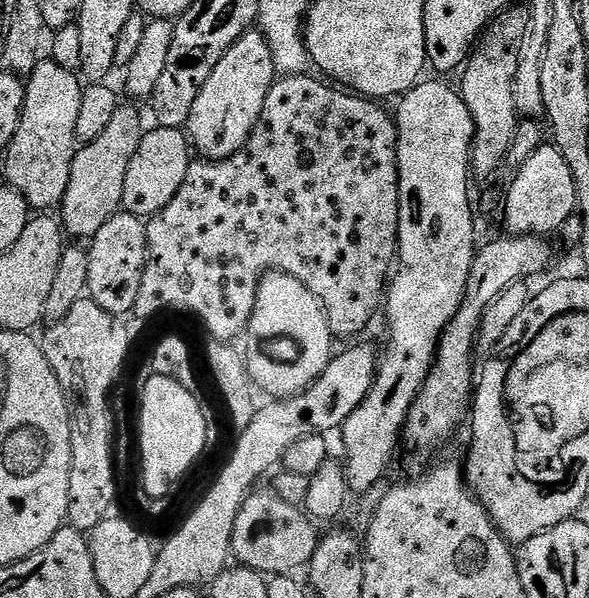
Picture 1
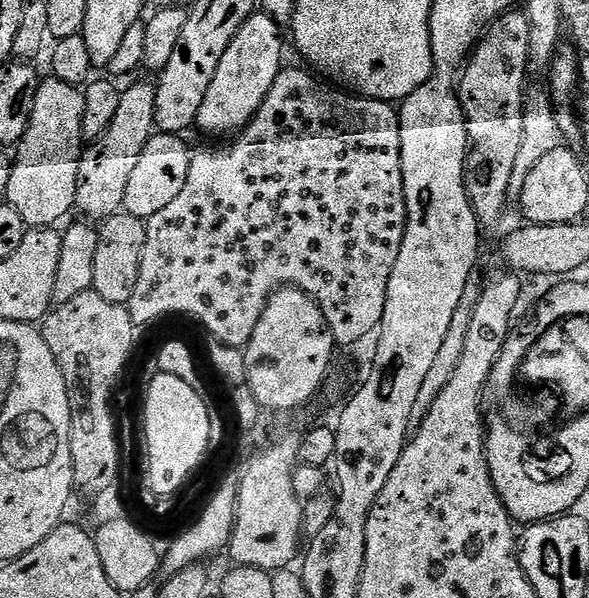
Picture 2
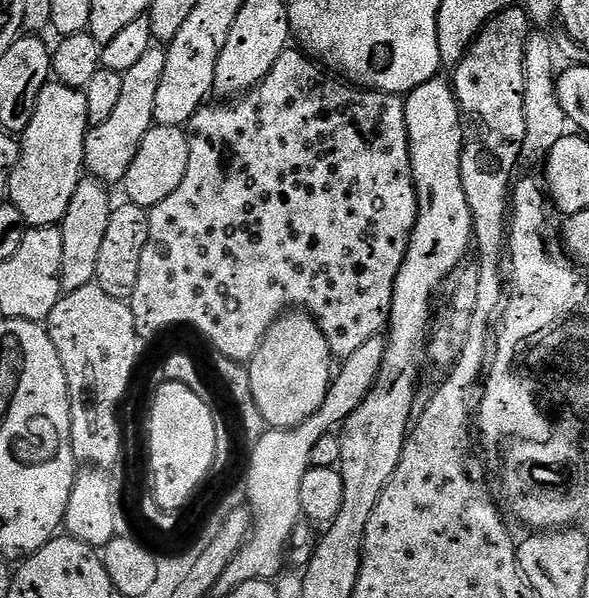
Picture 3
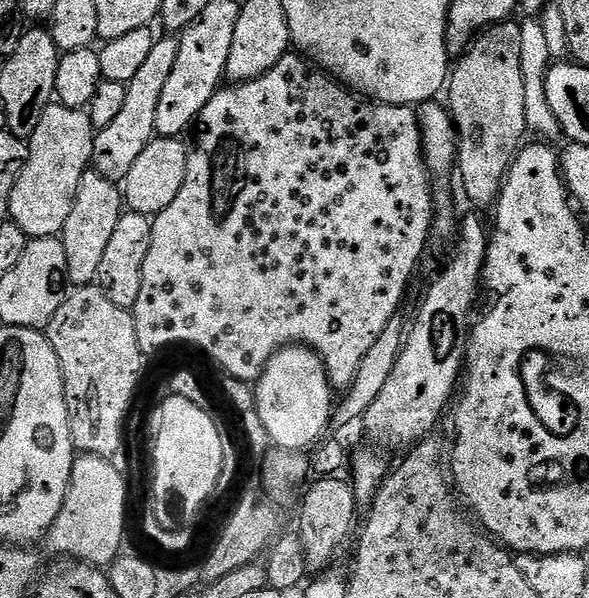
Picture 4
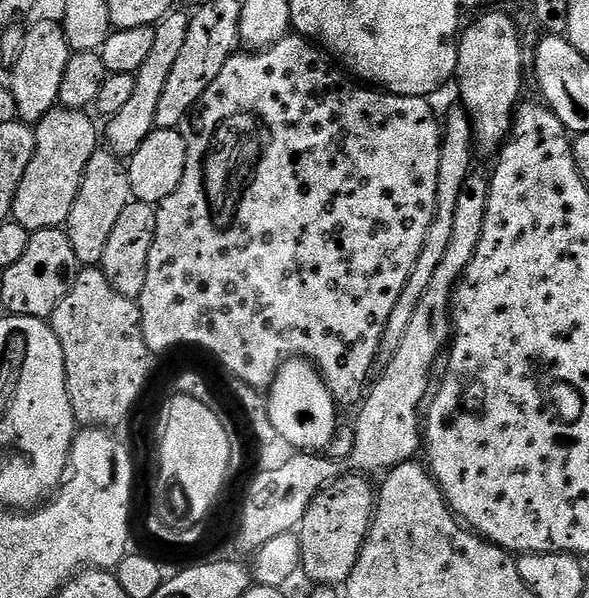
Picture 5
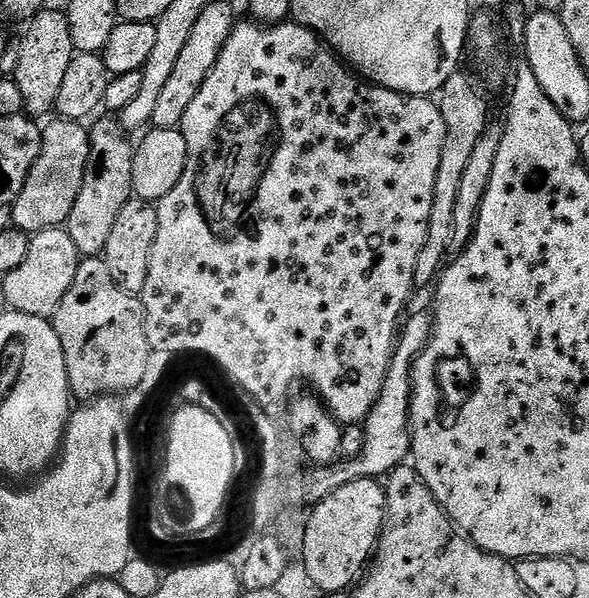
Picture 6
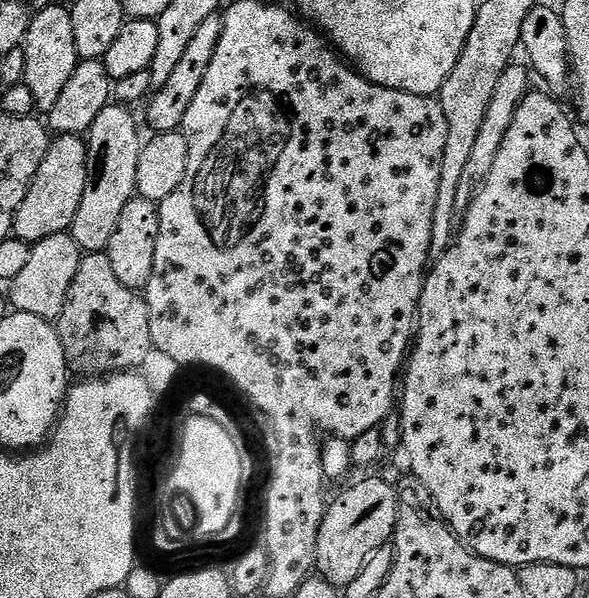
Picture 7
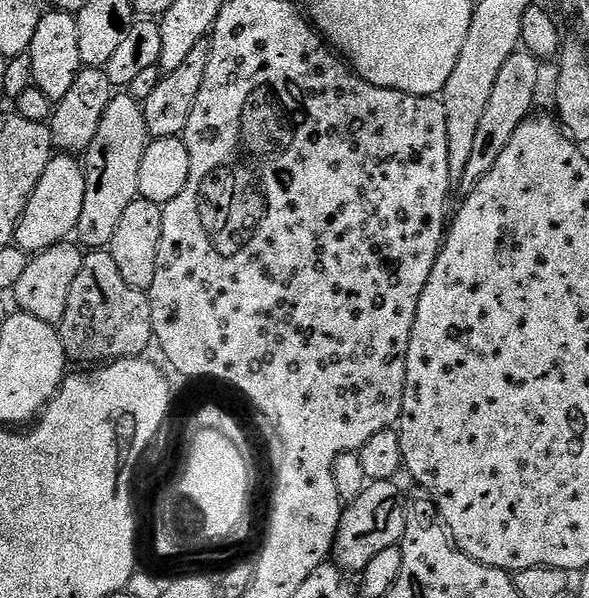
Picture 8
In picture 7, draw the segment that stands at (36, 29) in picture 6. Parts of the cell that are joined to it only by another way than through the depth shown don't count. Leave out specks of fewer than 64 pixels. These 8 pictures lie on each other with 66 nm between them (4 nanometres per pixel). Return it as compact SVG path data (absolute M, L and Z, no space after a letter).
M60 2L52 3L33 15L30 30L24 39L25 74L23 84L34 94L36 112L47 114L54 110L66 82L70 82L70 74L74 74L76 65L81 59L74 46L74 22L71 11L63 8Z

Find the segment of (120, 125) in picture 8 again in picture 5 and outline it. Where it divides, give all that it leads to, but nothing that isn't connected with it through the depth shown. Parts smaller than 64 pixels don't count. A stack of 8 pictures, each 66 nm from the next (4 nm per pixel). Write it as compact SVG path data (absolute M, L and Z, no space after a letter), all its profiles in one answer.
M104 146L97 147L90 162L86 162L86 174L82 174L82 186L78 190L78 198L74 198L74 206L66 225L70 246L74 248L76 262L80 266L99 265L102 254L106 254L106 241L114 231L118 217L128 204L133 203L125 161L120 161L107 150L112 151Z

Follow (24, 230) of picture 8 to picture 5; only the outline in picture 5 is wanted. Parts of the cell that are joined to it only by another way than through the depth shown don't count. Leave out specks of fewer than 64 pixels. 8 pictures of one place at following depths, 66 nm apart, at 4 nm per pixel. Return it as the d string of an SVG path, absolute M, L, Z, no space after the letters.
M57 106L35 124L34 158L30 158L30 166L26 166L22 182L18 182L18 194L14 194L12 203L11 219L26 231L33 233L67 225L74 198L78 198L78 190L82 186L82 174L86 174L86 162L90 162L98 147L97 121L88 115L87 111L79 108Z

